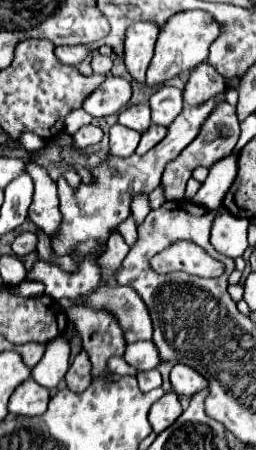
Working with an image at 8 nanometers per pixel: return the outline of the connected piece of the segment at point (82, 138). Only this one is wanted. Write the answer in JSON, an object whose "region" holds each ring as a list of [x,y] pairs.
{"region":[[[88,124],[88,126],[82,126],[76,134],[74,134],[74,142],[78,148],[88,148],[88,146],[94,146],[102,140],[102,130],[100,126],[96,124]]]}

